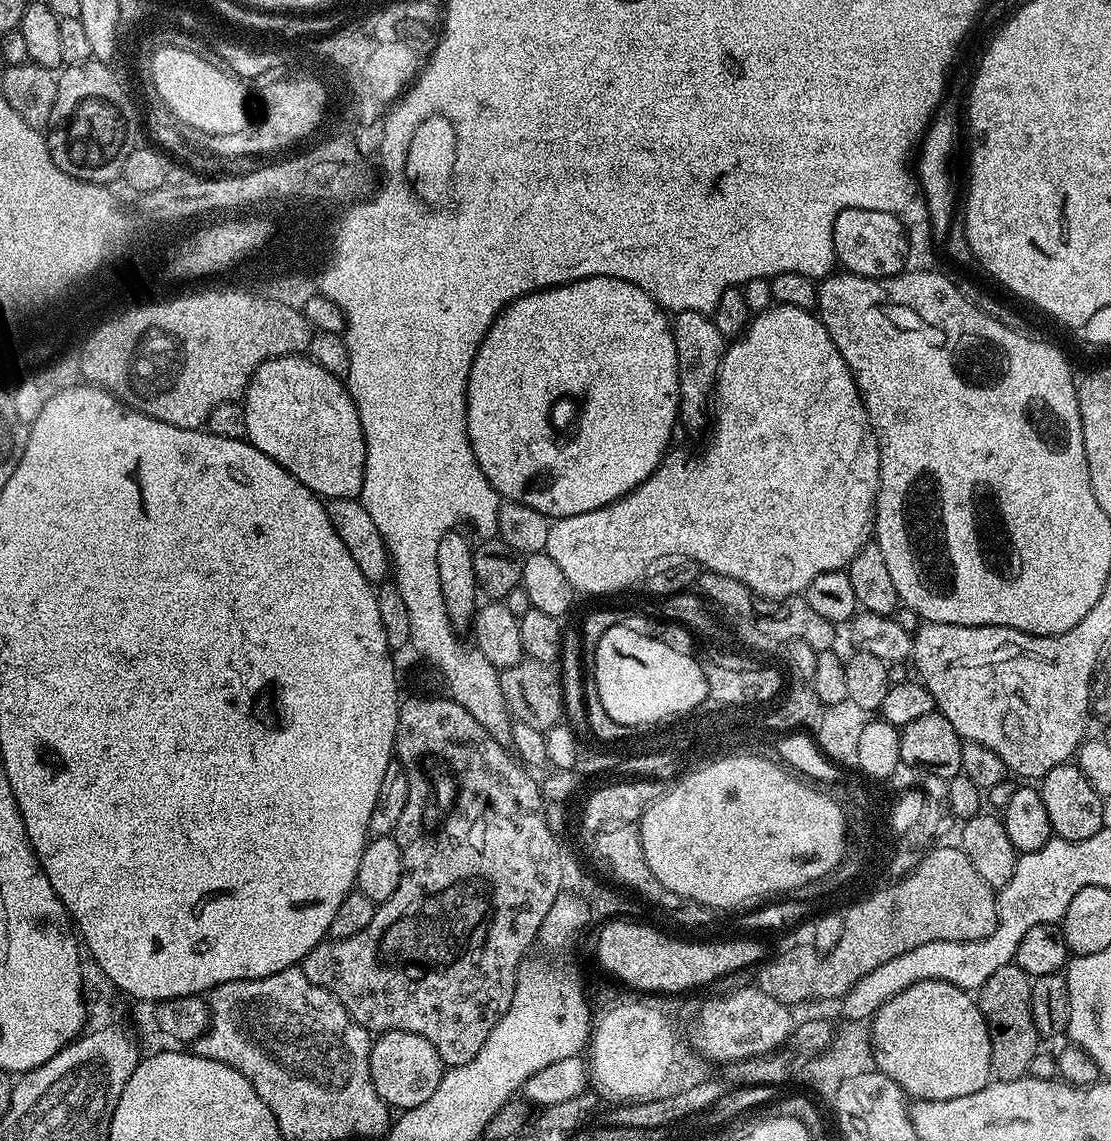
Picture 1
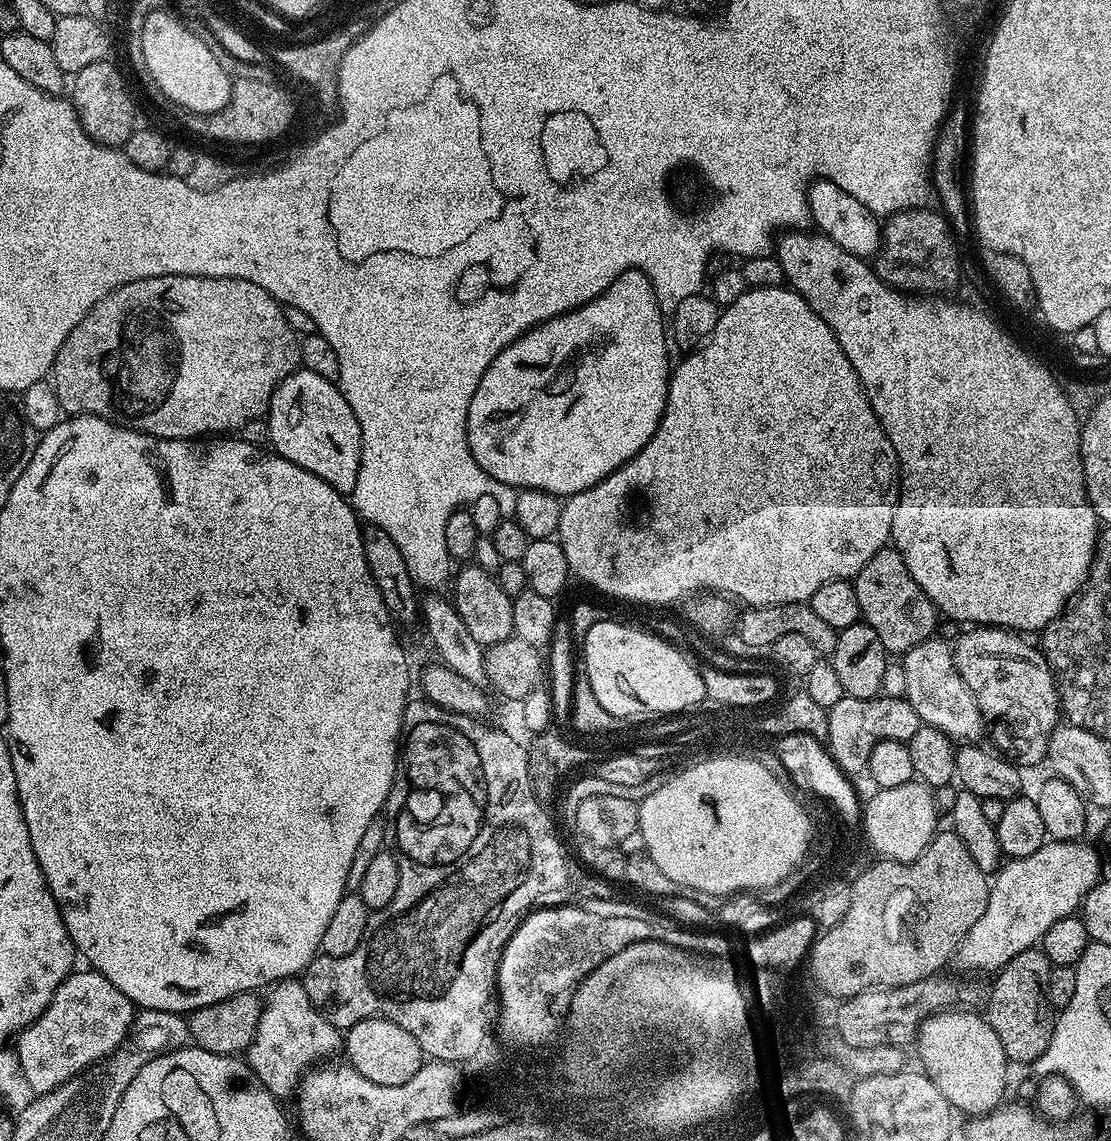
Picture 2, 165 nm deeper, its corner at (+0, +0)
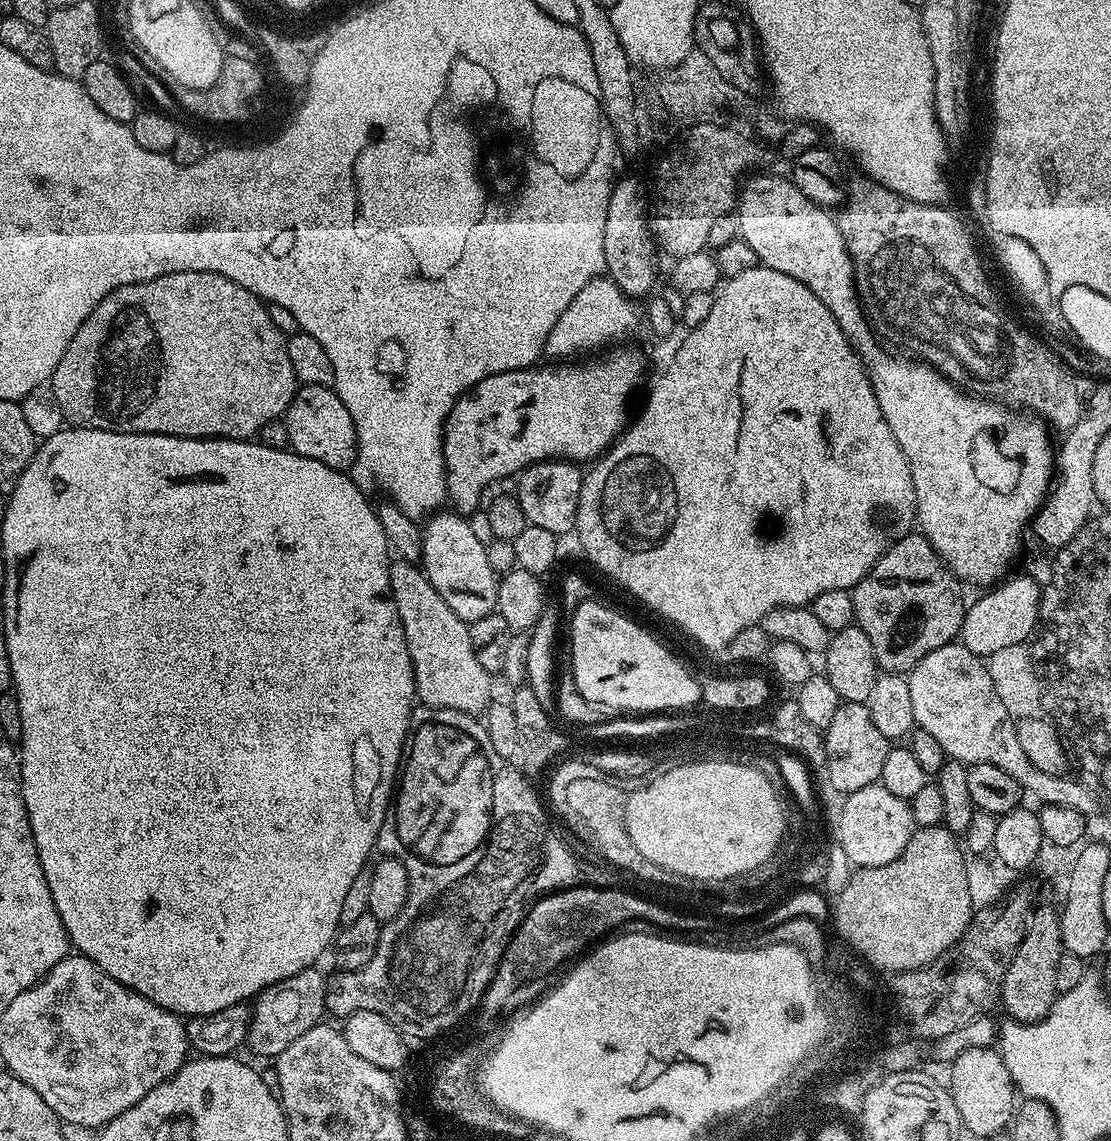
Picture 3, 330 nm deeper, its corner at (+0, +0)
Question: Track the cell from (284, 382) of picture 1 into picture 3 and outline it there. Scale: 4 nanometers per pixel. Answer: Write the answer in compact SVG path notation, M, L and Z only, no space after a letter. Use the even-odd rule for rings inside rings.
M309 384L297 387L282 419L288 431L291 451L306 458L314 458L314 462L322 462L339 472L348 472L355 465L358 453L354 418L350 418L350 410L342 406L342 398L338 398L332 388Z

